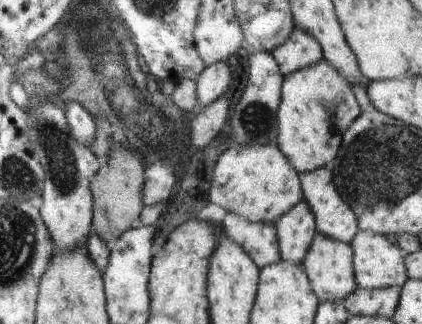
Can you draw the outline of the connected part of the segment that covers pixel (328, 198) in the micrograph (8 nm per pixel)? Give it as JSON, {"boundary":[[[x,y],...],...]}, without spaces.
{"boundary":[[[330,166],[317,168],[313,172],[304,172],[298,175],[302,188],[302,200],[307,202],[309,210],[315,216],[317,233],[323,236],[323,238],[329,238],[329,240],[351,244],[358,231],[357,218],[355,218],[355,212],[347,206],[347,202],[335,190],[335,186],[331,182],[333,174],[331,174]]]}

